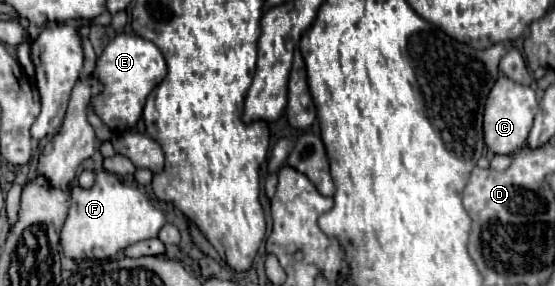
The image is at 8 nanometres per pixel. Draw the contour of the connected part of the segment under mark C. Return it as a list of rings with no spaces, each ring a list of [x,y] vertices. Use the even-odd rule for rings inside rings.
[[[500,75],[486,99],[486,111],[484,111],[486,147],[500,155],[512,155],[518,149],[522,149],[526,145],[526,139],[528,139],[536,113],[538,113],[538,99],[536,99],[534,89],[526,87],[526,85],[518,85],[512,79]]]

